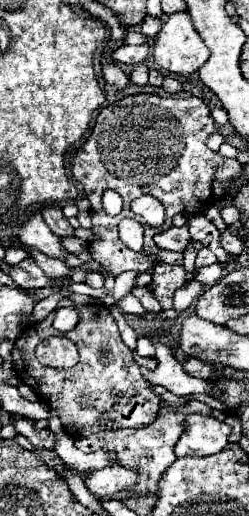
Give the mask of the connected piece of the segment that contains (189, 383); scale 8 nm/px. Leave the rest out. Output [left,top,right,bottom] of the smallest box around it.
[143,334,215,396]

